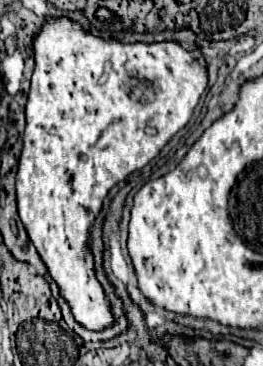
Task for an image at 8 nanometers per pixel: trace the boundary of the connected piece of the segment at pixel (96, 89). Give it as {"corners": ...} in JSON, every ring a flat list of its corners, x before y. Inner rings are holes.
{"corners":[[53,18,49,22,43,24,39,36,33,42,33,56,35,56,35,70,33,70,33,78,31,78,31,90,29,90,29,100,25,106,25,118,27,118,27,126,23,132,23,150,18,158,16,173,16,200,17,210,21,216,21,222,29,234,29,238,33,240,37,252,41,254,43,262,47,264,53,280,57,282,63,298,69,302,71,312,75,316,75,320,89,328,89,330,103,330,107,326,113,324,113,314,109,310,109,304,105,300,103,288,95,278,93,272,93,256,87,250,87,238,89,238,89,226,93,222,93,218,97,216,97,212,103,206,103,198,107,196,107,192,121,180,125,180,131,172,141,170,151,158,155,158,159,154,159,150,169,142,169,138,179,132,191,118,201,94,207,88,207,62,203,58,201,52,193,52,193,50,185,50,181,44,177,42,161,42,161,44,121,44,121,42,113,42,113,40,103,40,97,38,93,34,83,32,83,28,67,18]]}

